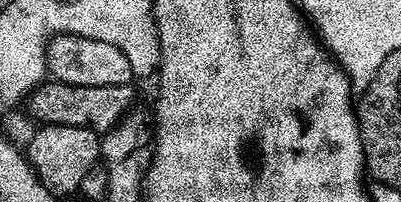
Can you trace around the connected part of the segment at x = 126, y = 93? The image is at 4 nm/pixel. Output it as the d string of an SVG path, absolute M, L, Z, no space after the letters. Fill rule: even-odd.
M46 80L29 95L31 98L28 113L42 124L88 128L101 136L111 130L135 105L134 89L133 85L80 88L79 86L66 86L63 82Z

